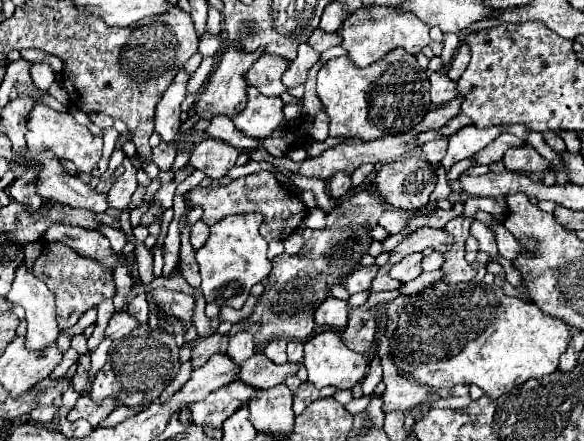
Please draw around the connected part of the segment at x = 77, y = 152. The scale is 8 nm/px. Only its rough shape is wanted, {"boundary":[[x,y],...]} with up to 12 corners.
{"boundary":[[35,103],[27,145],[79,171],[101,159],[103,139],[71,113]]}

